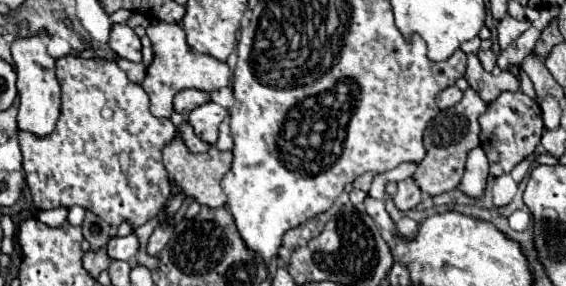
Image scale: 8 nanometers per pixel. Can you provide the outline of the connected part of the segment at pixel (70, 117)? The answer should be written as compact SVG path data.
M65 55L57 59L57 79L61 85L61 115L53 133L37 137L29 131L17 131L27 185L31 189L35 207L55 209L79 205L93 211L113 227L121 225L123 221L131 221L133 227L139 227L157 217L171 195L169 177L161 163L161 147L171 141L177 127L169 119L151 115L145 89L129 81L115 63Z

